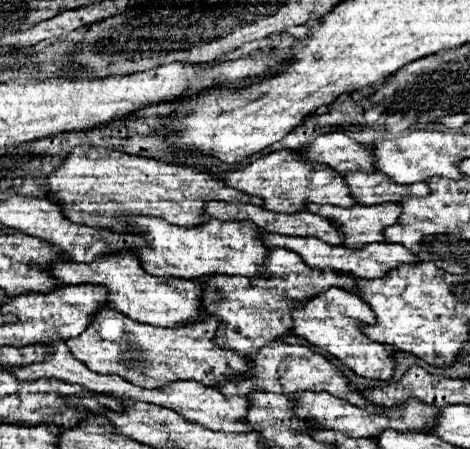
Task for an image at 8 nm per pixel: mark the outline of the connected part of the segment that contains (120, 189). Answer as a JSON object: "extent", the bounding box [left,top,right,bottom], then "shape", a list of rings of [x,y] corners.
{"extent":[45,145,261,231],"shape":[[[91,145],[75,147],[63,163],[45,177],[45,181],[47,197],[63,209],[63,215],[69,221],[105,227],[111,231],[125,231],[125,221],[119,219],[125,213],[155,215],[163,217],[171,225],[195,227],[205,221],[203,201],[217,199],[261,205],[259,197],[231,189],[211,173]]]}

